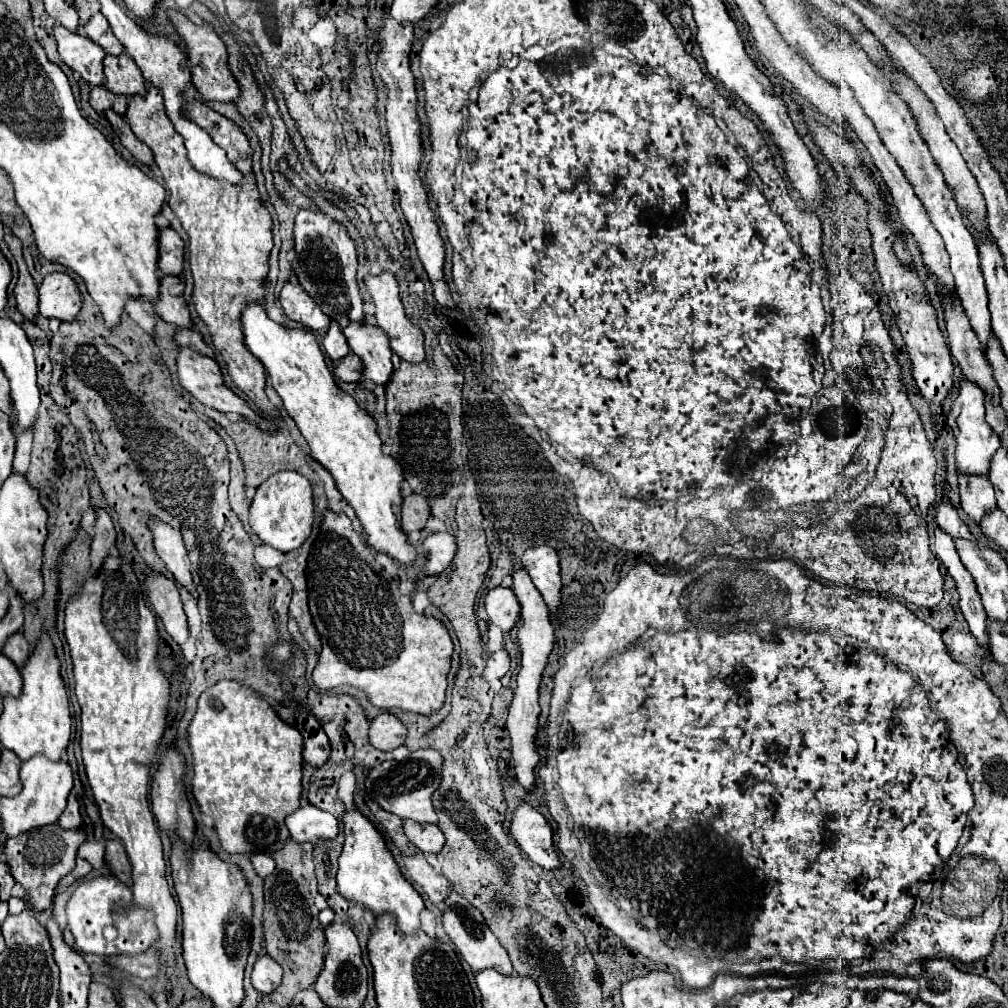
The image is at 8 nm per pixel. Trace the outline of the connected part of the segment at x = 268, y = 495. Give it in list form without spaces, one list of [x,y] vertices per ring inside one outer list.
[[[278,472],[270,476],[266,484],[258,486],[250,506],[250,526],[264,544],[284,554],[292,552],[310,536],[312,522],[312,488],[304,476],[296,472]]]

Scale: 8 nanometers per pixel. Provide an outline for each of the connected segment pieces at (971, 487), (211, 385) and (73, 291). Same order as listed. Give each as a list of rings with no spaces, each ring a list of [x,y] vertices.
[[[958,476],[958,484],[960,506],[972,522],[980,524],[984,516],[996,510],[994,488],[988,480],[966,480],[966,476]]]
[[[178,348],[178,356],[176,356],[176,366],[178,366],[178,380],[180,380],[180,386],[186,390],[186,392],[190,392],[198,402],[202,402],[204,406],[210,406],[210,408],[214,408],[214,410],[218,410],[218,412],[224,412],[224,414],[232,414],[232,412],[236,412],[236,414],[240,414],[240,416],[246,416],[246,418],[252,418],[252,420],[256,420],[258,424],[260,424],[260,428],[264,428],[264,430],[274,430],[274,426],[270,424],[270,422],[262,422],[262,420],[258,420],[258,416],[256,416],[256,412],[240,398],[240,396],[236,396],[230,388],[226,388],[226,384],[224,384],[224,380],[222,380],[222,372],[220,372],[220,366],[216,364],[216,360],[214,358],[210,358],[210,356],[202,356],[202,354],[198,354],[198,352],[194,352],[194,350],[190,350],[190,348]]]
[[[52,272],[44,276],[40,284],[40,314],[44,318],[58,318],[70,322],[80,310],[80,292],[76,282],[64,272]]]

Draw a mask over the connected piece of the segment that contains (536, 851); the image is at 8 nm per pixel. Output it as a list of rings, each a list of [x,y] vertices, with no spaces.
[[[518,802],[516,810],[512,812],[510,836],[520,844],[522,852],[542,868],[554,870],[560,866],[552,840],[552,828],[534,806]]]

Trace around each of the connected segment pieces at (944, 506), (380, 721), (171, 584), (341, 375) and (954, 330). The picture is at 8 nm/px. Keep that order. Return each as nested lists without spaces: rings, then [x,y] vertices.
[[[946,498],[938,504],[938,516],[936,516],[936,522],[938,522],[940,530],[946,532],[948,536],[952,536],[954,540],[958,540],[958,538],[974,540],[974,536],[970,534],[968,526],[958,518],[958,512],[954,510],[954,506],[952,506]]]
[[[382,712],[370,720],[370,744],[378,750],[394,750],[406,740],[404,724],[390,712]]]
[[[154,572],[152,578],[148,580],[148,592],[150,592],[150,602],[156,614],[160,616],[160,620],[164,622],[166,632],[178,644],[184,644],[190,638],[190,630],[188,630],[186,614],[182,610],[176,582]]]
[[[350,352],[346,358],[336,362],[334,376],[342,382],[358,382],[362,378],[362,362]]]
[[[954,298],[954,306],[956,308],[952,310],[944,308],[950,352],[960,364],[964,378],[976,384],[984,392],[984,396],[992,398],[992,404],[1000,404],[1000,390],[992,378],[992,366],[980,350],[978,338],[974,336],[958,298]]]

